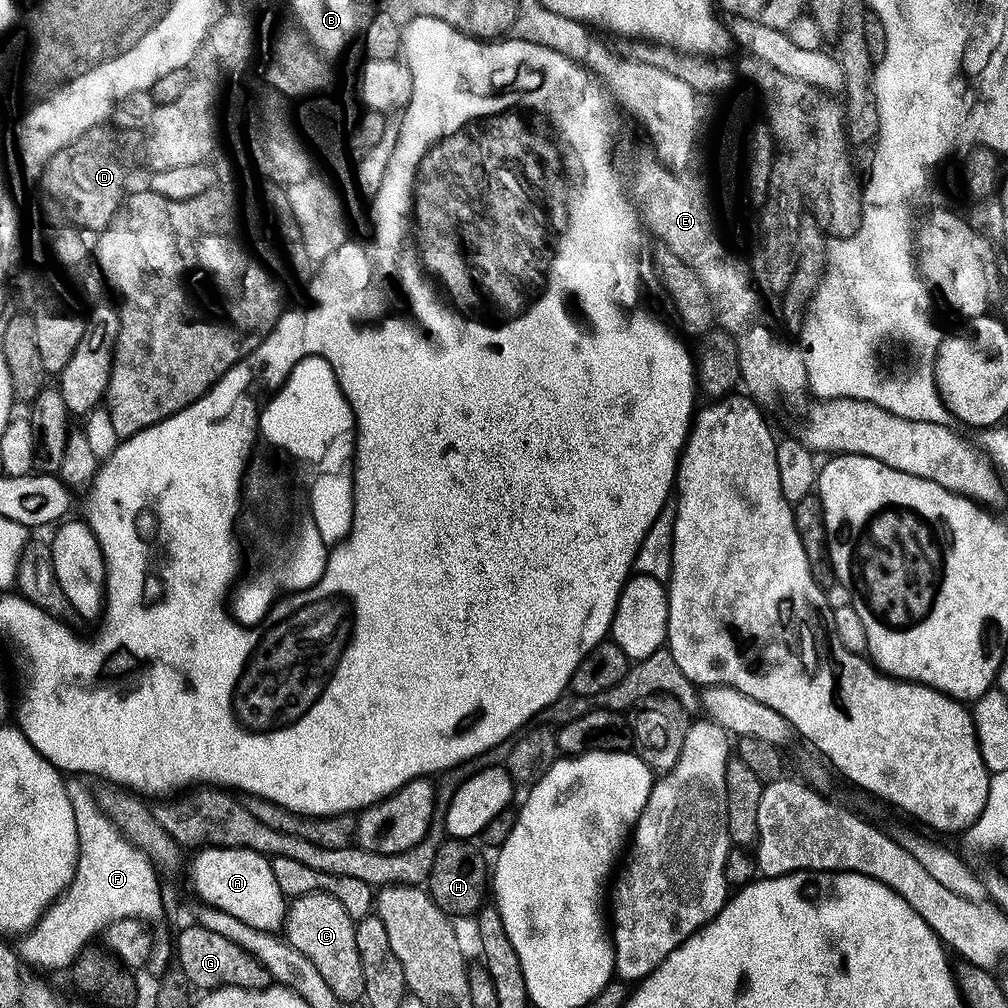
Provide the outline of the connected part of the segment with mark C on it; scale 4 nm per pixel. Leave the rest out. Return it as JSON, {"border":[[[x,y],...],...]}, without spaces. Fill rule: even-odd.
{"border":[[[325,892],[295,897],[284,913],[283,939],[294,946],[294,950],[302,950],[302,954],[314,962],[326,986],[330,986],[338,999],[345,1002],[359,1001],[364,995],[362,962],[358,958],[358,942],[354,942],[355,933],[356,921],[350,918],[350,914],[346,914],[338,898]]]}

